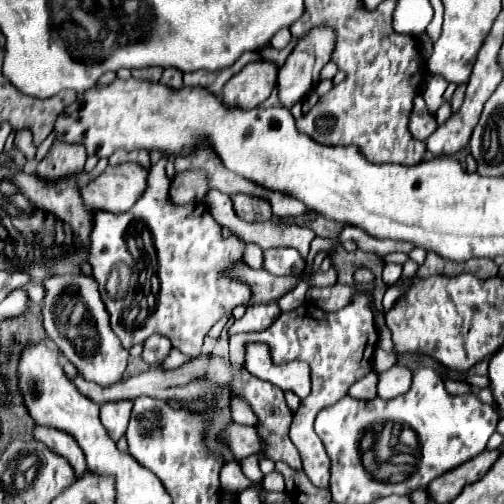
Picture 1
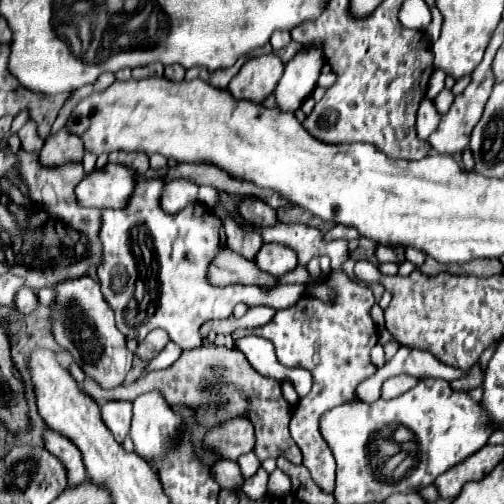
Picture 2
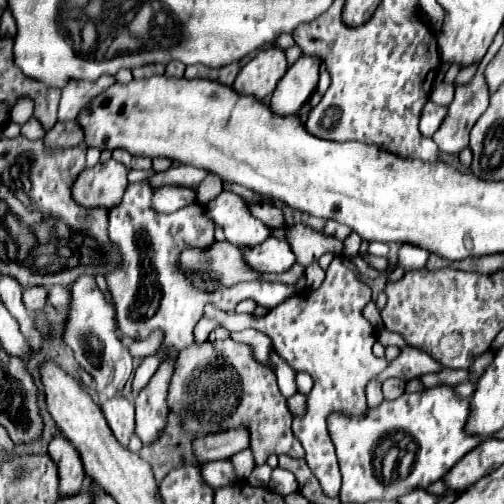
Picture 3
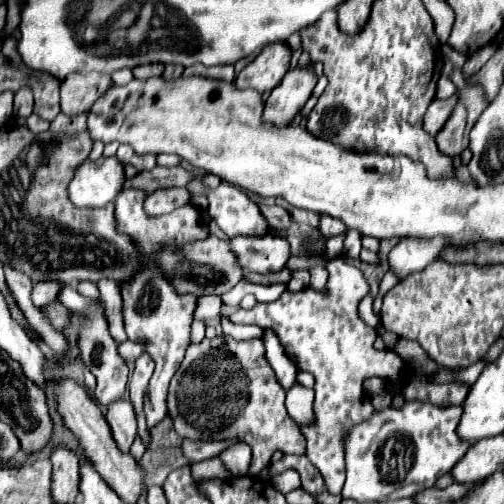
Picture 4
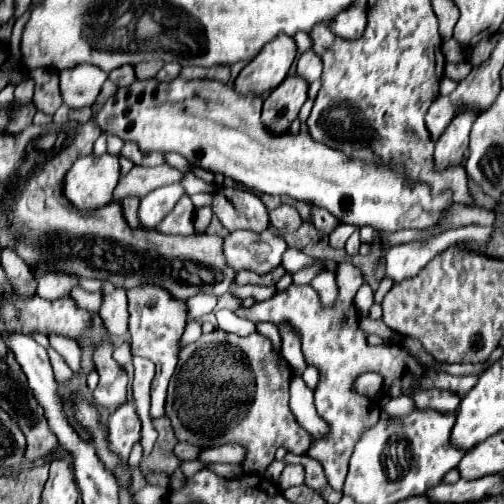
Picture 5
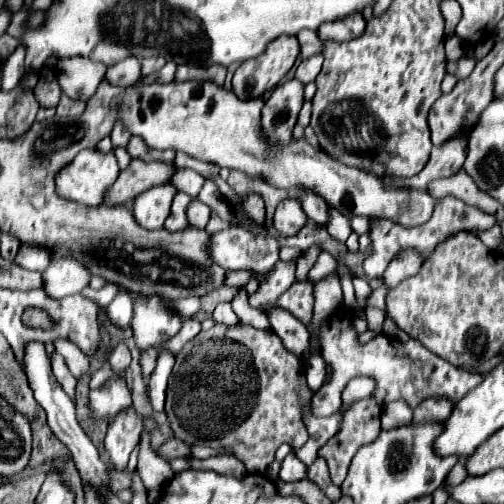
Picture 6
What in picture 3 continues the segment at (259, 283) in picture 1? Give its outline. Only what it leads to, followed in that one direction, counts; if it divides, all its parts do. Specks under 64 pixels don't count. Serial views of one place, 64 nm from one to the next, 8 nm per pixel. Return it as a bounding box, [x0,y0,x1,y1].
[178,242,260,292]

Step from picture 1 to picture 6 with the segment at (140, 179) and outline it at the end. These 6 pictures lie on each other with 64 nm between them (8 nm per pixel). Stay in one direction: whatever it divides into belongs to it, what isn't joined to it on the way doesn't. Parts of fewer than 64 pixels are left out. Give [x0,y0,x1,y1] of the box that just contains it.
[56,148,120,206]

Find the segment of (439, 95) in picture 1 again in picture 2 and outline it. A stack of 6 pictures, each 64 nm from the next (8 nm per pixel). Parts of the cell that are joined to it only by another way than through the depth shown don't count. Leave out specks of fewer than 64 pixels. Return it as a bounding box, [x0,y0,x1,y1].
[425,70,446,101]

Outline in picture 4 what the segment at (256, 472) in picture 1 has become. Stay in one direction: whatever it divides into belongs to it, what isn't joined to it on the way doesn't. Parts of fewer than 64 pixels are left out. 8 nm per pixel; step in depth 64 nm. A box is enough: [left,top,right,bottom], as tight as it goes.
[216,442,250,476]

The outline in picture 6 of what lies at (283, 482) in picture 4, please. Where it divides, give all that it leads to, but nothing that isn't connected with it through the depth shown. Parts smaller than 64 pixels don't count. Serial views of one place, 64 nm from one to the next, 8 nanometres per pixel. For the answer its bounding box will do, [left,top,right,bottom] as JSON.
[278,452,306,482]

